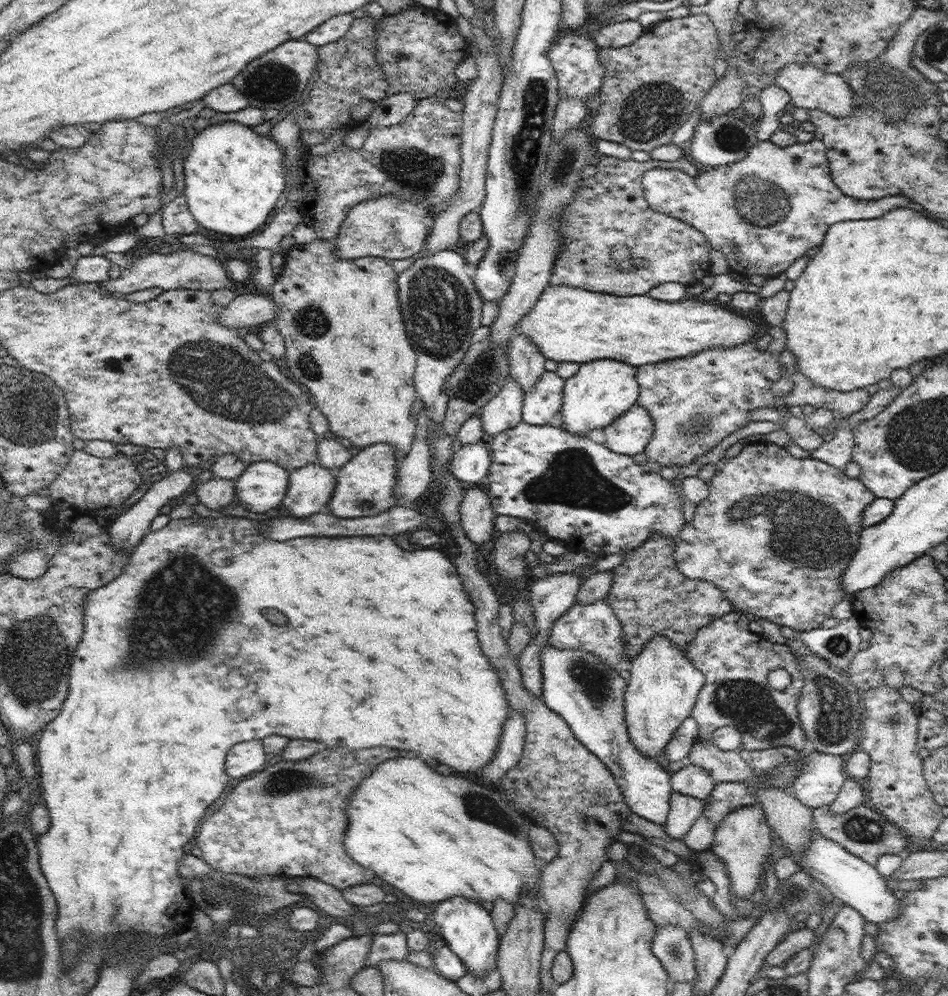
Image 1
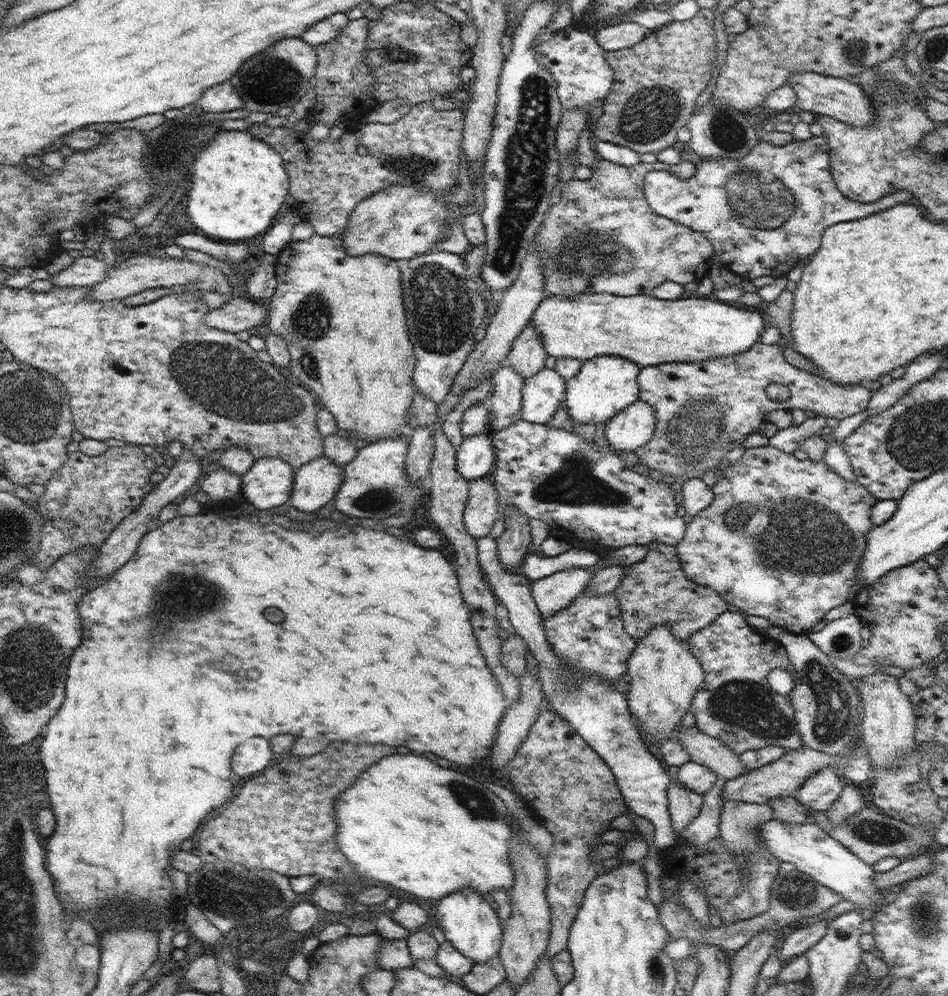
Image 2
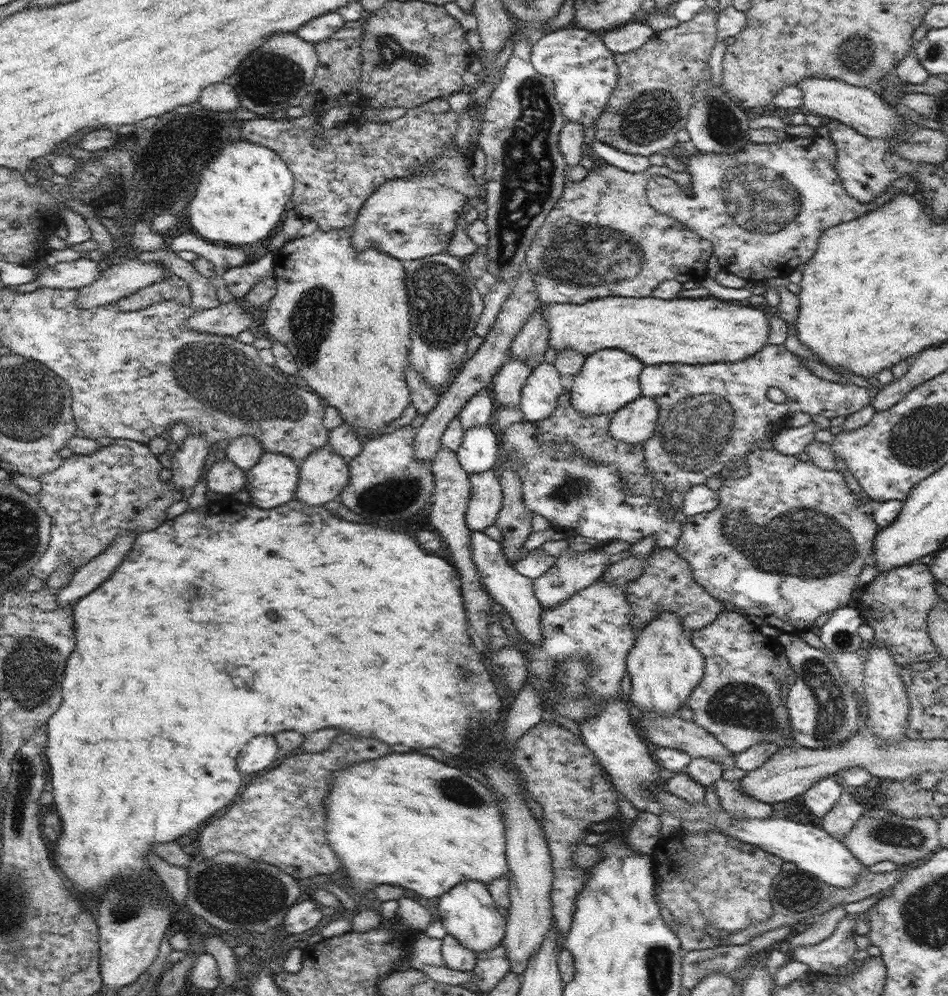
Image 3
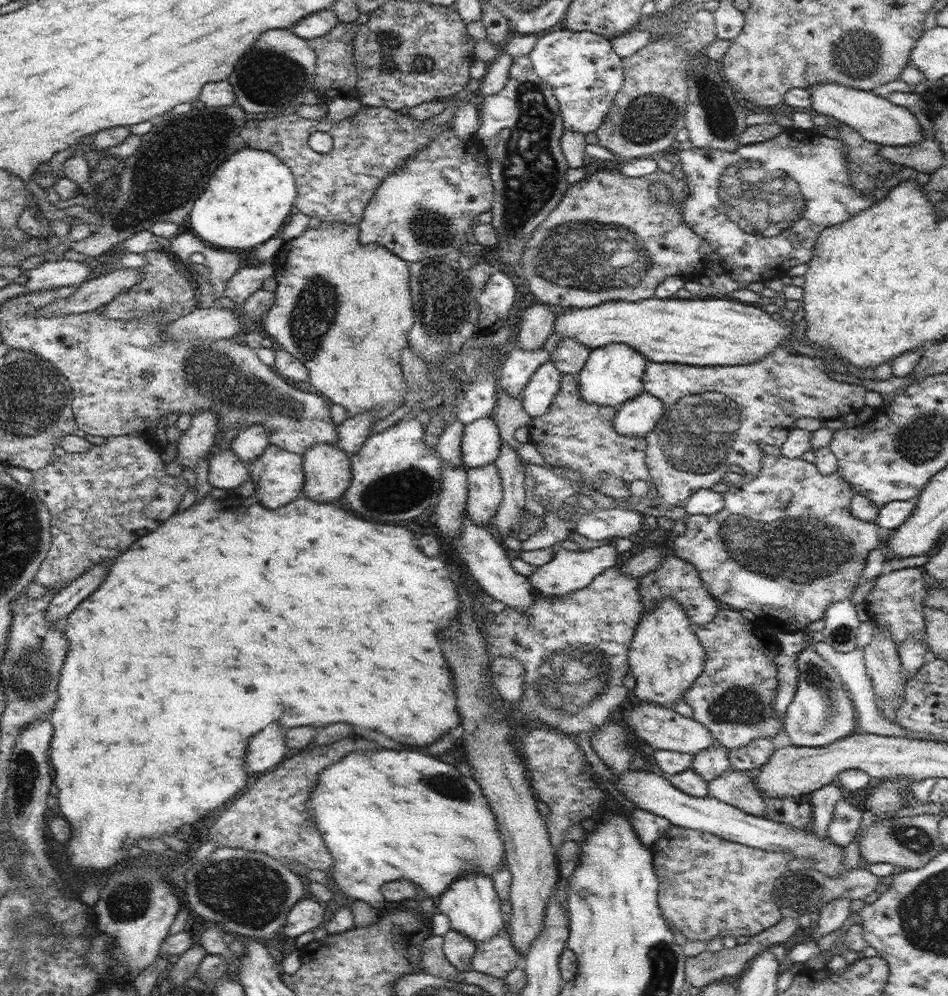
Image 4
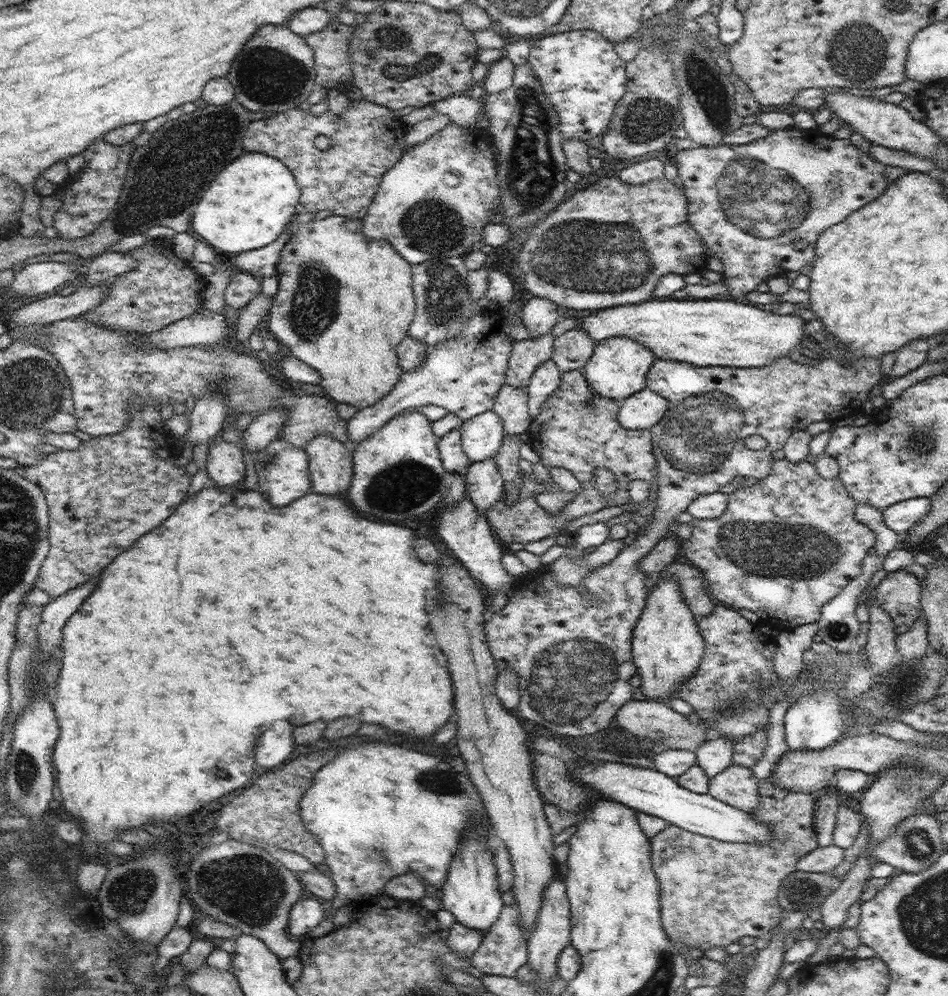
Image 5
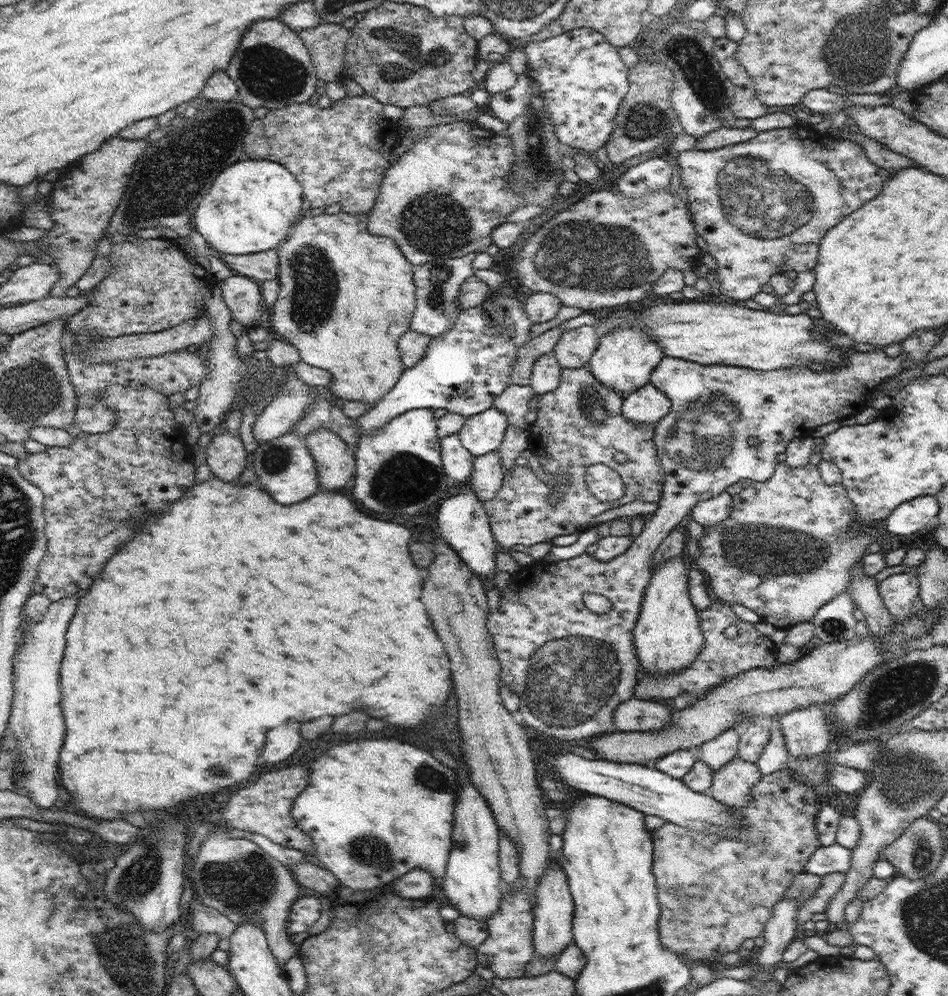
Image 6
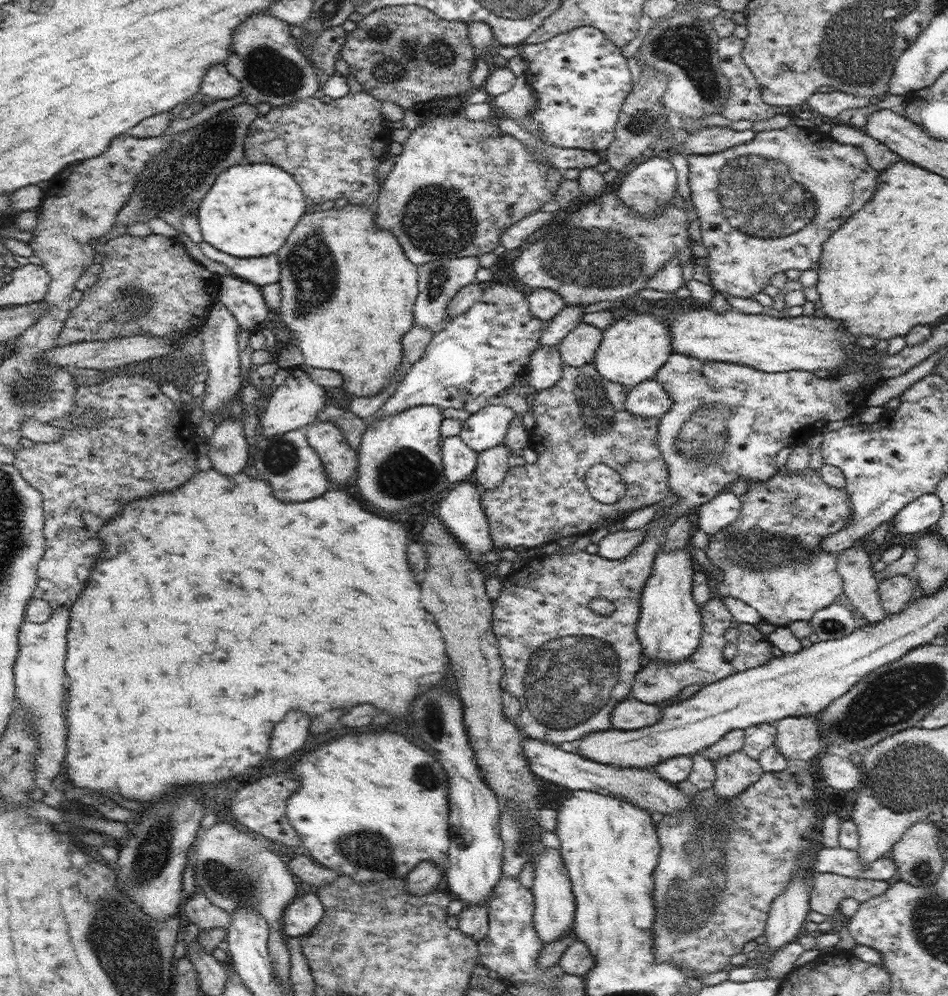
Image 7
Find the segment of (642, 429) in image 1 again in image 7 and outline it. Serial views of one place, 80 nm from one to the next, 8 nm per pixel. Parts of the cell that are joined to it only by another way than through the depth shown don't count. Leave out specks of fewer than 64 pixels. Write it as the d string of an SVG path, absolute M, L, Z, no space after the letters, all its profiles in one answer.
M650 379L629 390L625 405L626 410L632 414L660 418L669 411L673 400L664 391L662 384Z

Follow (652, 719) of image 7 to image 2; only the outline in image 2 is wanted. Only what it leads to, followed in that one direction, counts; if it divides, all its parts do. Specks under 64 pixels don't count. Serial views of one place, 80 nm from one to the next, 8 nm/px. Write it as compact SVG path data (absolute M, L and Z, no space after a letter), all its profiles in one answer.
M697 727L680 732L678 739L688 752L689 759L708 766L718 776L717 778L732 780L748 772L742 765L740 756L730 747L724 746L718 737L702 734Z

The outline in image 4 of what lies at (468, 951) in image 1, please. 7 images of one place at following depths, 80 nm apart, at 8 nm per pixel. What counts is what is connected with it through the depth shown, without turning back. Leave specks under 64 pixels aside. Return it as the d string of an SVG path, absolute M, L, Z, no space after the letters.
M468 871L456 877L456 880L436 899L438 912L446 914L451 928L459 930L468 938L479 942L492 938L506 926L507 916L500 909L501 898L496 892L493 877Z

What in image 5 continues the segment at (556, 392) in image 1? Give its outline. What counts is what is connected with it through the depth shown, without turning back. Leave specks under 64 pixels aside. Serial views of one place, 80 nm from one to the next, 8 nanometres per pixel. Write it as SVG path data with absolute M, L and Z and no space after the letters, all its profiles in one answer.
M551 358L542 361L542 364L536 368L526 392L529 394L528 413L535 417L540 414L540 409L548 396L552 396L562 380L562 373L558 365Z

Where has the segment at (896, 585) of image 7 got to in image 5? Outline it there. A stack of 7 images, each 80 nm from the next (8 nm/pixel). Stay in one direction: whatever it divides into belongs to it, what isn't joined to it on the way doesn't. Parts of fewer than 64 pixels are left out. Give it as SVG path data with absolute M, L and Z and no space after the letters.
M905 569L889 572L873 589L873 597L894 621L896 634L908 632L922 613L921 581Z

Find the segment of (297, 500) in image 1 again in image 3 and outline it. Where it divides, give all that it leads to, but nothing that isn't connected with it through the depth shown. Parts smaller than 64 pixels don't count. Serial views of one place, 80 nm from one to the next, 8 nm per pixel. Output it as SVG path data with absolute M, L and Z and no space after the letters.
M329 447L311 452L299 465L296 499L308 506L334 500L349 482L349 463Z

